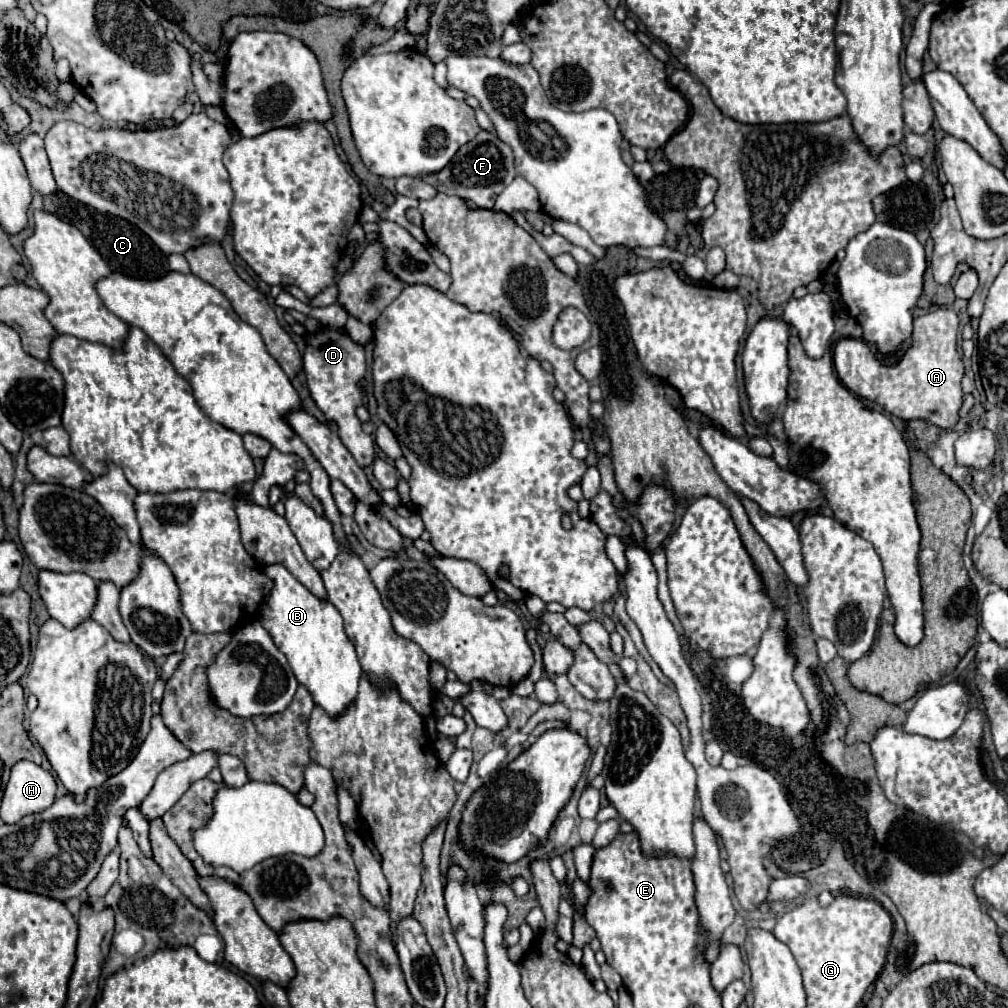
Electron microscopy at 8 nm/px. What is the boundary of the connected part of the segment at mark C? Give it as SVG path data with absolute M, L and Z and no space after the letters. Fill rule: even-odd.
M56 193L56 195L46 197L44 209L48 213L56 213L56 205L58 205L58 217L66 223L72 223L98 249L98 253L106 259L106 263L112 271L116 271L116 273L120 271L122 275L134 277L134 279L158 279L158 277L164 277L166 273L170 273L166 255L134 225L130 225L118 217L102 215L88 205L72 201L64 193Z

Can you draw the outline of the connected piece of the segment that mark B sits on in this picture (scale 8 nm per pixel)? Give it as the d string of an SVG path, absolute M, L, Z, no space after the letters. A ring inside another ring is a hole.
M268 565L264 573L274 579L272 593L260 605L260 623L272 635L276 647L286 655L290 669L300 685L304 685L314 701L332 719L338 719L356 701L362 669L354 645L344 633L340 613L330 601L312 595L298 583L286 567Z

